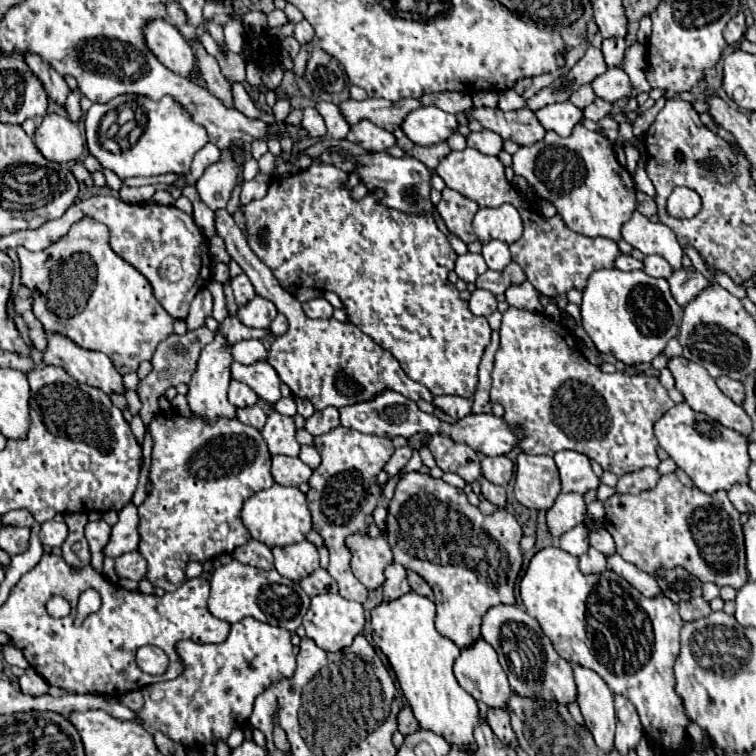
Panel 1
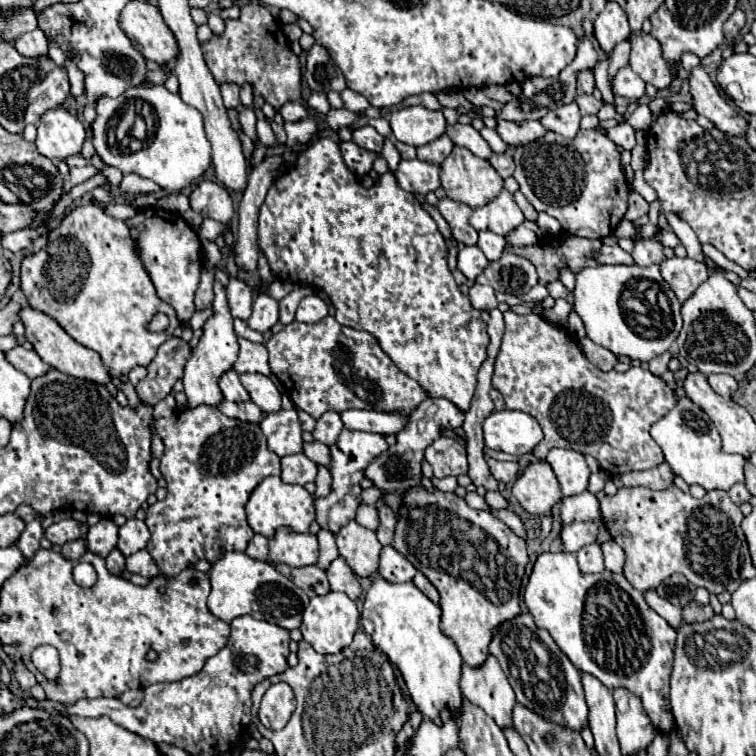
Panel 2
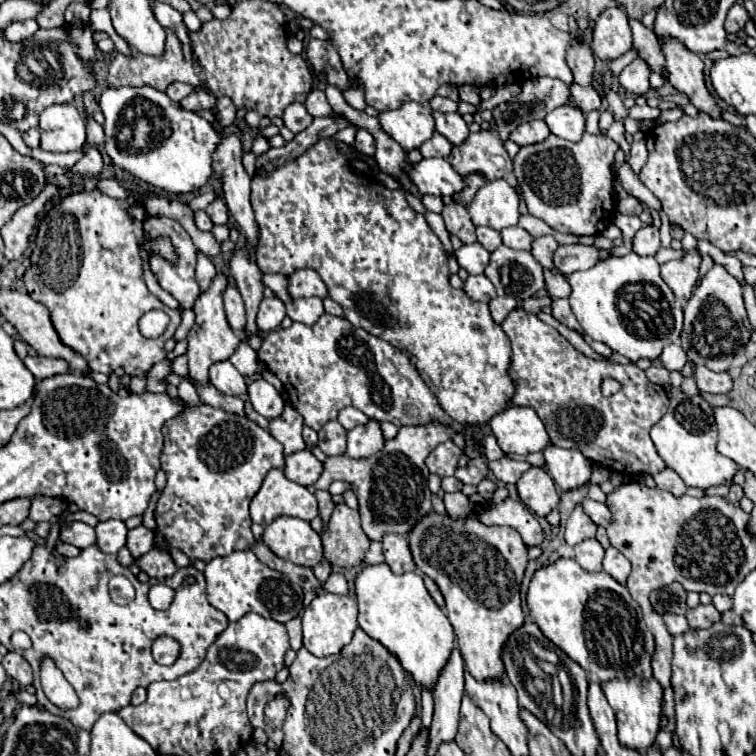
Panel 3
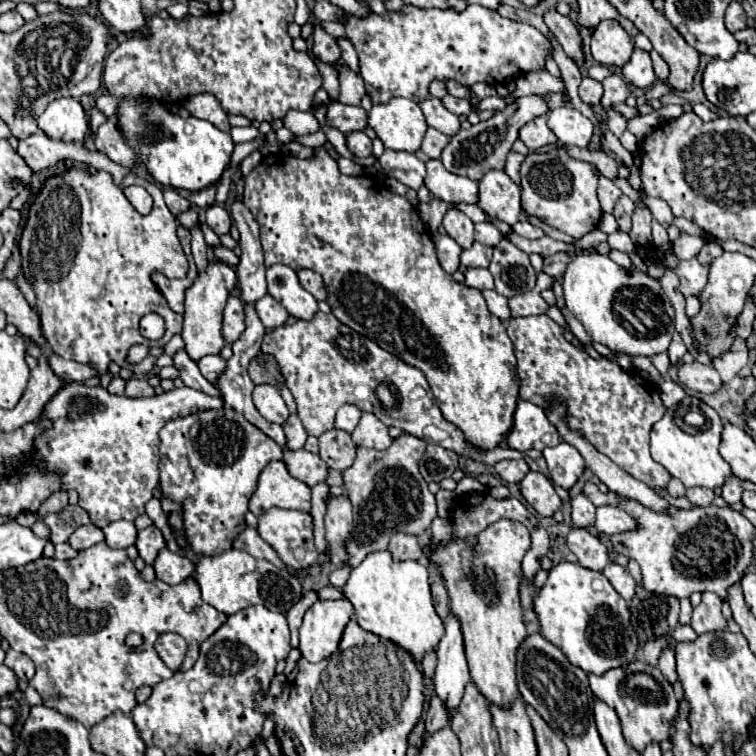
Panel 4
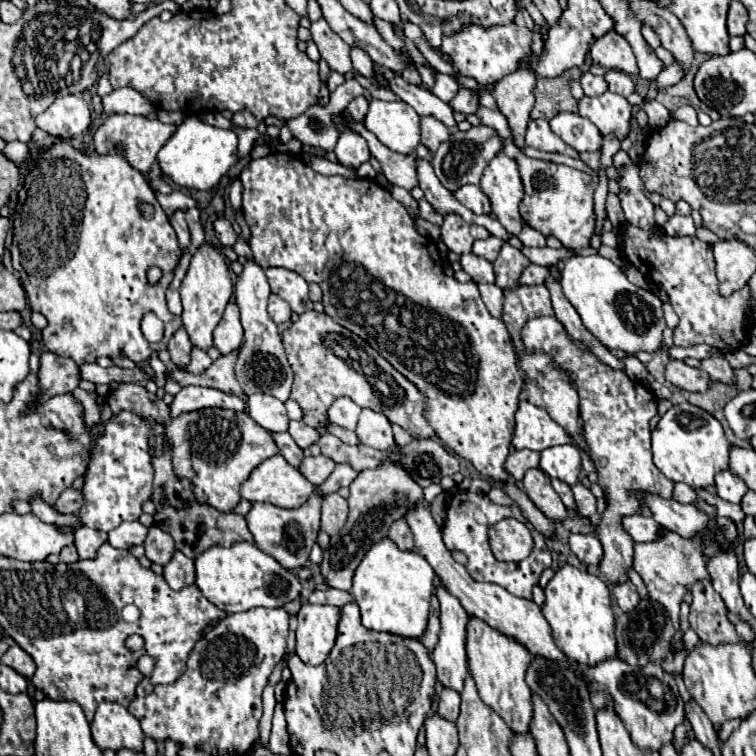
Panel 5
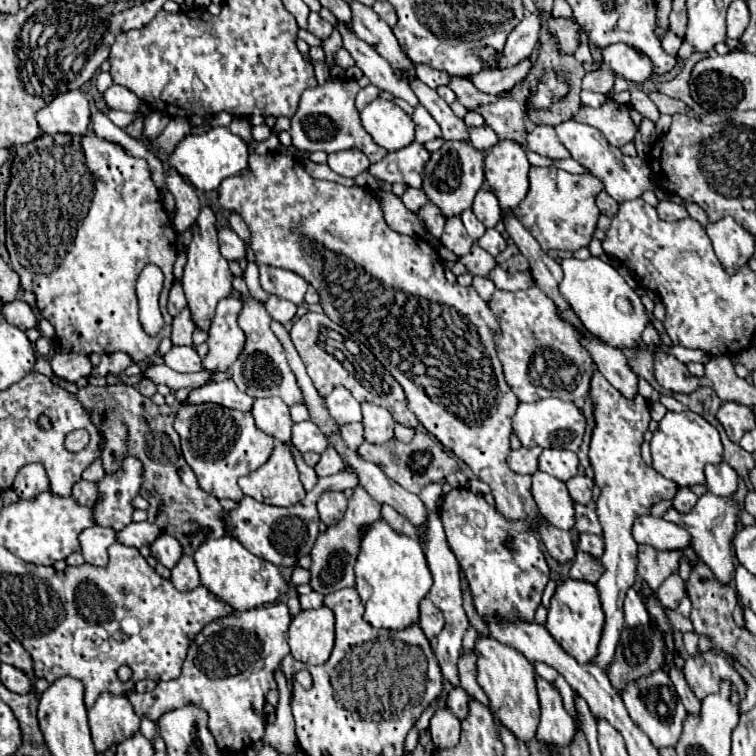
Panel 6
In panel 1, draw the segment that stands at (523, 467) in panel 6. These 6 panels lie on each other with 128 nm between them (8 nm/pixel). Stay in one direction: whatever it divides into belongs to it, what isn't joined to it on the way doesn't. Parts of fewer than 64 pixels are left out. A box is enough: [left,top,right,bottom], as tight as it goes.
[482,456,514,486]

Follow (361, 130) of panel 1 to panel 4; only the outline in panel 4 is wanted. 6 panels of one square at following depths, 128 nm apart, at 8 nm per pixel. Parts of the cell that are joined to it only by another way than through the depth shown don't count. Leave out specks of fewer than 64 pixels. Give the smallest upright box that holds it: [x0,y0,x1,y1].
[346,132,372,158]

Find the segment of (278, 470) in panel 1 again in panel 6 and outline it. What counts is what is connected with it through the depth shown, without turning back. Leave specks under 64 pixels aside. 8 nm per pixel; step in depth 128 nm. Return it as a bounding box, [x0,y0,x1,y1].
[314,446,344,478]

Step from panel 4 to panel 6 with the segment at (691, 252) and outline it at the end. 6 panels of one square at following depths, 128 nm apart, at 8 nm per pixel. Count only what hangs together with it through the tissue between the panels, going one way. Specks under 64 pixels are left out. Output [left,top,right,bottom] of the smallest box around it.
[656,200,688,222]

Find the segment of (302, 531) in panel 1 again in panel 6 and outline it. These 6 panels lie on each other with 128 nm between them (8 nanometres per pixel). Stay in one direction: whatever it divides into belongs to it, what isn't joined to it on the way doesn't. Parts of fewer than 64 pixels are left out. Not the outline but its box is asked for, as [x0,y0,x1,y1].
[238,442,304,506]

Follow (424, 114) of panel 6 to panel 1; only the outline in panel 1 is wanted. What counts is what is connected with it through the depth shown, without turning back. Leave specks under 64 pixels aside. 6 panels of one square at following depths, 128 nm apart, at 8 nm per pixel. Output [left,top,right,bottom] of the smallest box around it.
[412,142,450,170]

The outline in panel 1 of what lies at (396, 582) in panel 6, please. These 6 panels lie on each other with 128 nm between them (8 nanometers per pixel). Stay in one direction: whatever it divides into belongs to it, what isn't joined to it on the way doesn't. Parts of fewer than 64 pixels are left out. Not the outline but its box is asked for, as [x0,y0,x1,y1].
[372,592,480,754]

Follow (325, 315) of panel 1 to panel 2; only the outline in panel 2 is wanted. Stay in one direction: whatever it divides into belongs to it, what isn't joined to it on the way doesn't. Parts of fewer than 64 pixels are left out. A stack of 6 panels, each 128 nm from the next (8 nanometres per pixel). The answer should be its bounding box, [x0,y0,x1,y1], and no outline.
[296,294,328,322]

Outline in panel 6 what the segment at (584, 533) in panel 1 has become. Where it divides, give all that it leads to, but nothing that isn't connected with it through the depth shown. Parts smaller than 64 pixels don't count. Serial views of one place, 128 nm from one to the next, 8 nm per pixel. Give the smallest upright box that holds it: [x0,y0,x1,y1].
[566,476,594,504]

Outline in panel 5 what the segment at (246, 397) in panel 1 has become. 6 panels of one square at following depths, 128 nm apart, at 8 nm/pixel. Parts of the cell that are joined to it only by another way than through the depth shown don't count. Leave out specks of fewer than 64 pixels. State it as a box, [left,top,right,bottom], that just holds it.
[188,348,212,374]

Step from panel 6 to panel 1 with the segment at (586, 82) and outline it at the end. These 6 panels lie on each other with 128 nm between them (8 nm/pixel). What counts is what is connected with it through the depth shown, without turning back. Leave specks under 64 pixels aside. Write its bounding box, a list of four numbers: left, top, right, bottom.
[584,98,612,122]

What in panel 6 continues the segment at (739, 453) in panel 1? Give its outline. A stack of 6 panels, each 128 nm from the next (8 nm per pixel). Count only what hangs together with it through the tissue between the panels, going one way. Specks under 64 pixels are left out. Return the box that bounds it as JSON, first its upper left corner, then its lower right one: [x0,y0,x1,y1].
[652,410,722,486]

